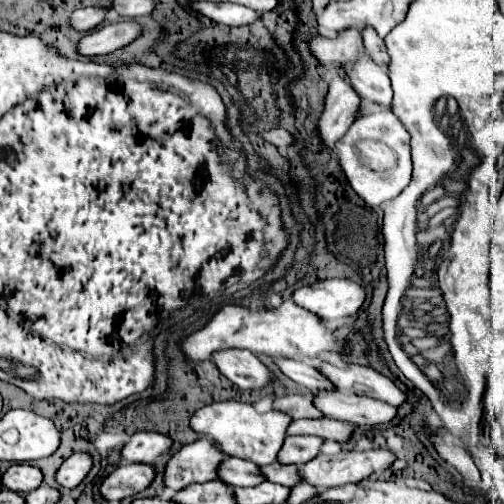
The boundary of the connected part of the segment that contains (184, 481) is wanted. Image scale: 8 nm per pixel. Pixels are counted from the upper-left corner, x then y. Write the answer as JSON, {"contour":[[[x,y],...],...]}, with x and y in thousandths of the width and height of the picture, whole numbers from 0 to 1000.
{"contour":[[[407,867],[363,883],[327,923],[323,958],[331,970],[363,970],[379,958],[407,958],[427,950],[427,931],[442,899]]]}

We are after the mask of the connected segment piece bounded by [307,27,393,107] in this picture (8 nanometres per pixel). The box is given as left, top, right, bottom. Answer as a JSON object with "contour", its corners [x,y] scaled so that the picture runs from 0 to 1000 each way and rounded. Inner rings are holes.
{"contour":[[[685,58],[677,62],[669,73],[641,73],[641,69],[621,69],[613,73],[609,81],[613,97],[617,97],[617,109],[633,121],[633,129],[641,133],[669,133],[669,137],[681,137],[685,145],[685,157],[696,165],[696,173],[708,181],[708,188],[716,196],[728,196],[728,200],[740,200],[740,204],[756,204],[764,212],[776,208],[776,196],[780,196],[780,177],[776,177],[776,161],[772,161],[772,149],[768,149],[768,137],[748,129],[736,109],[728,105],[728,97],[720,93],[720,77],[716,77],[716,65],[712,58]]]}

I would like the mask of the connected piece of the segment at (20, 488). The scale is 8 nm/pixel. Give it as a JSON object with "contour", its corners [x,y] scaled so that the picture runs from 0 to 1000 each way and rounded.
{"contour":[[[22,923],[10,938],[6,938],[6,966],[30,974],[30,978],[58,978],[65,970],[73,970],[81,962],[81,935],[73,927],[62,923]]]}

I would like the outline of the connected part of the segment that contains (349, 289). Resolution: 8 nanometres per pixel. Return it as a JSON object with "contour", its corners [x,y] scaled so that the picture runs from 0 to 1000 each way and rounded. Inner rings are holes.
{"contour":[[[645,554],[585,573],[581,597],[625,621],[637,637],[665,637],[704,625],[724,597],[724,577],[692,554]]]}

